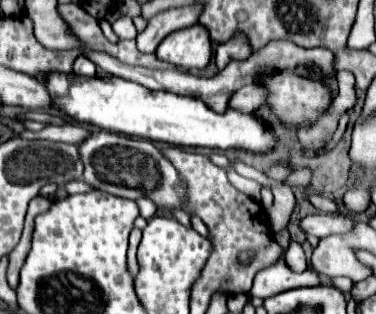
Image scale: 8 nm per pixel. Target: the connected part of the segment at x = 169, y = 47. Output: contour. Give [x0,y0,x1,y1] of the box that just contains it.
[156,25,210,69]

